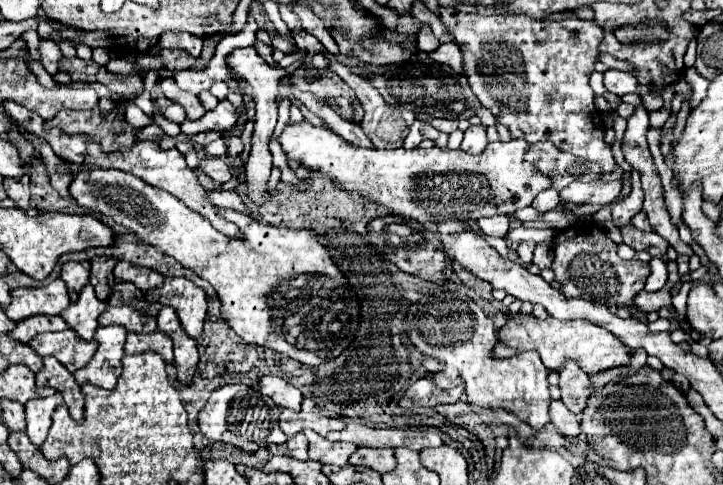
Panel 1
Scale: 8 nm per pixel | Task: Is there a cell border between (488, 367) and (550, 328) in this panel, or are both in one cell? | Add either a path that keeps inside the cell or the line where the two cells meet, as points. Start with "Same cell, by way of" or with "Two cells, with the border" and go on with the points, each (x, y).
Two cells, with the border (499, 332), (500, 343), (494, 350), (497, 359), (504, 359), (518, 352), (536, 351), (540, 355), (543, 365), (551, 373)

